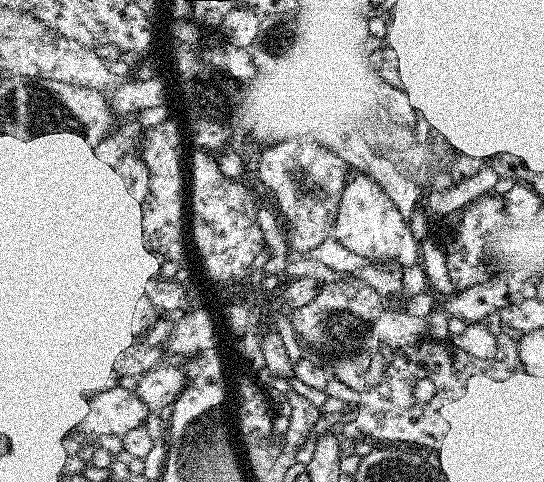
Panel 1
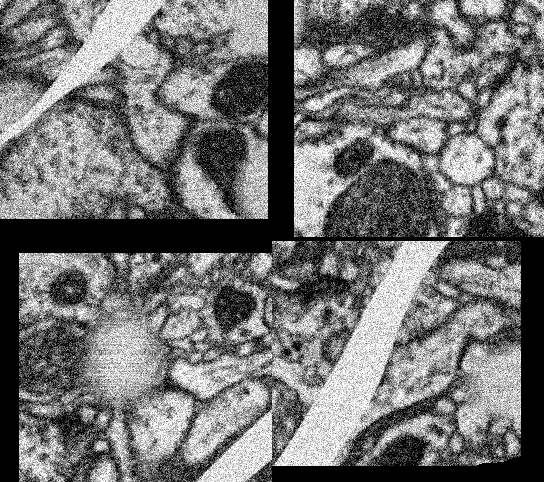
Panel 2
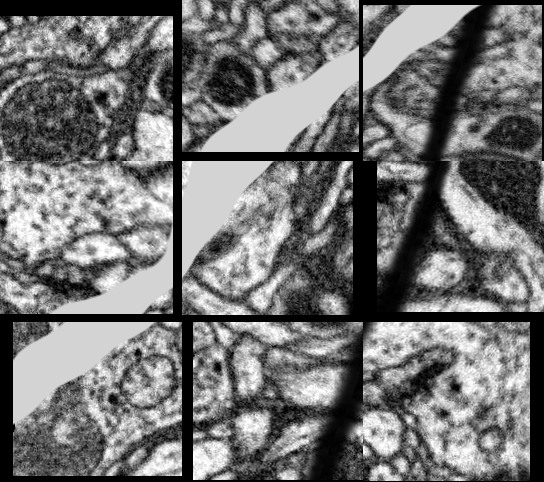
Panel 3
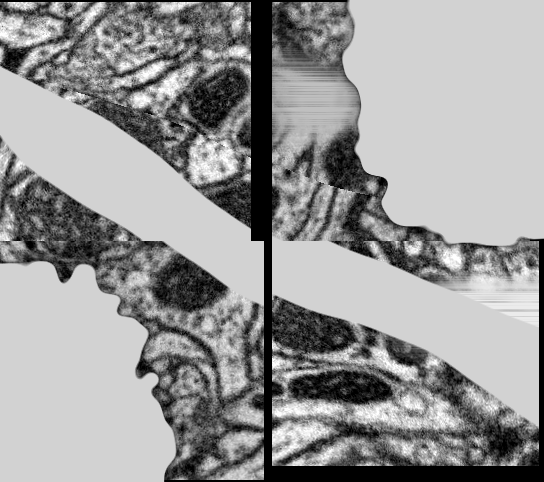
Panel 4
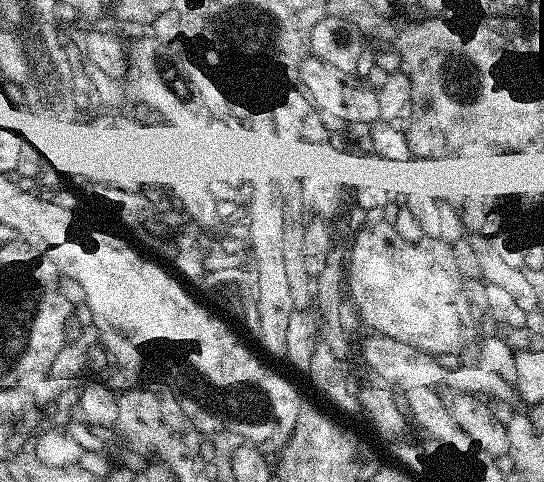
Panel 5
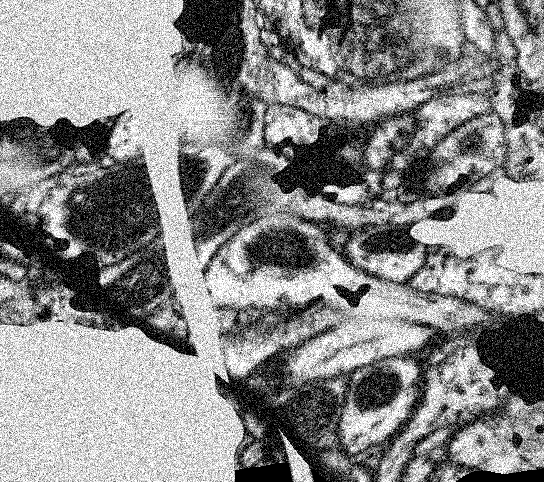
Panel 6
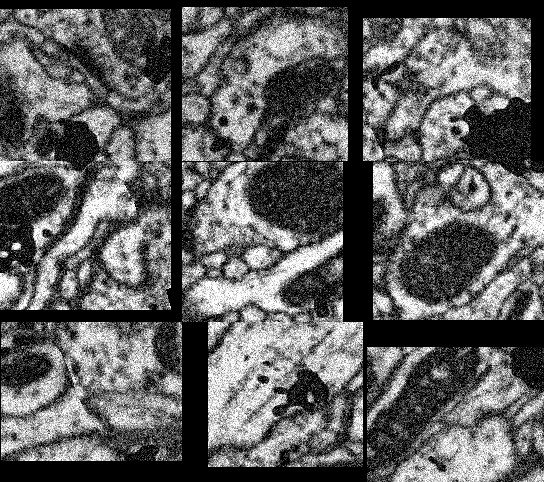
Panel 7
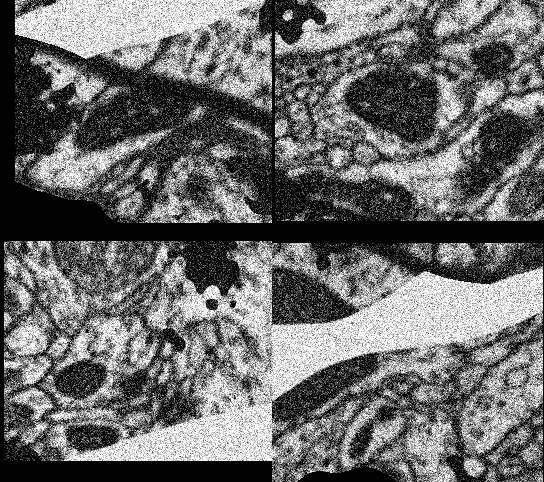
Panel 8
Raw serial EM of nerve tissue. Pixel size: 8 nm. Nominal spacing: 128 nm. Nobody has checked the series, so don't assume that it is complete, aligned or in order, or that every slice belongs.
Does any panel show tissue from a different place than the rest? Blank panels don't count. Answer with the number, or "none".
5

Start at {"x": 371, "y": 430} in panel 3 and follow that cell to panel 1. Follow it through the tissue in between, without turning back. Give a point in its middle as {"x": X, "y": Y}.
{"x": 116, "y": 412}

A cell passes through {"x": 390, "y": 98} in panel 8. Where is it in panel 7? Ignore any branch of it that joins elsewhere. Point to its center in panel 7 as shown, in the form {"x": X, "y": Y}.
{"x": 288, "y": 197}

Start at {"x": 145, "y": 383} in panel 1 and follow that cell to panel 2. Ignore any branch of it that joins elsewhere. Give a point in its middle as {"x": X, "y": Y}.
{"x": 424, "y": 135}

